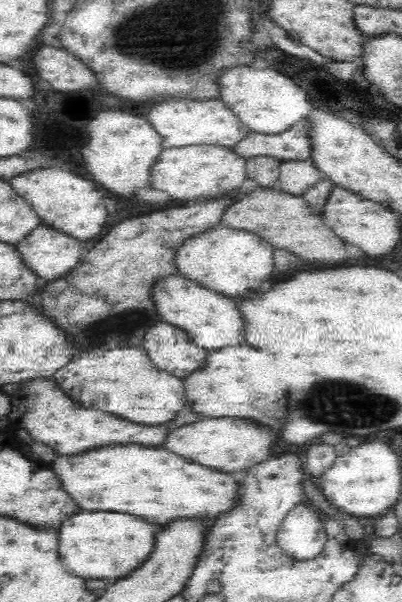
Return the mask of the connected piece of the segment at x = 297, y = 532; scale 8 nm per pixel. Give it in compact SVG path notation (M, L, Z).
M298 506L279 524L274 539L281 554L299 561L312 560L320 554L327 536L318 517L308 507Z

